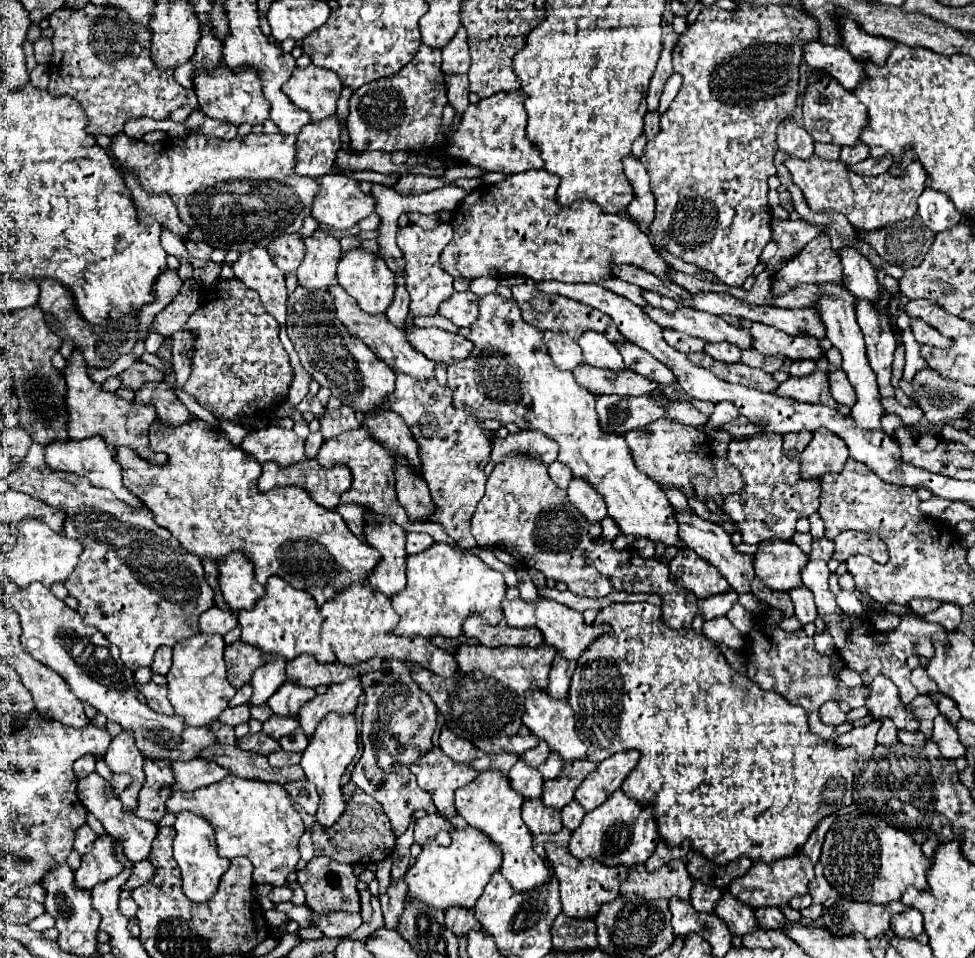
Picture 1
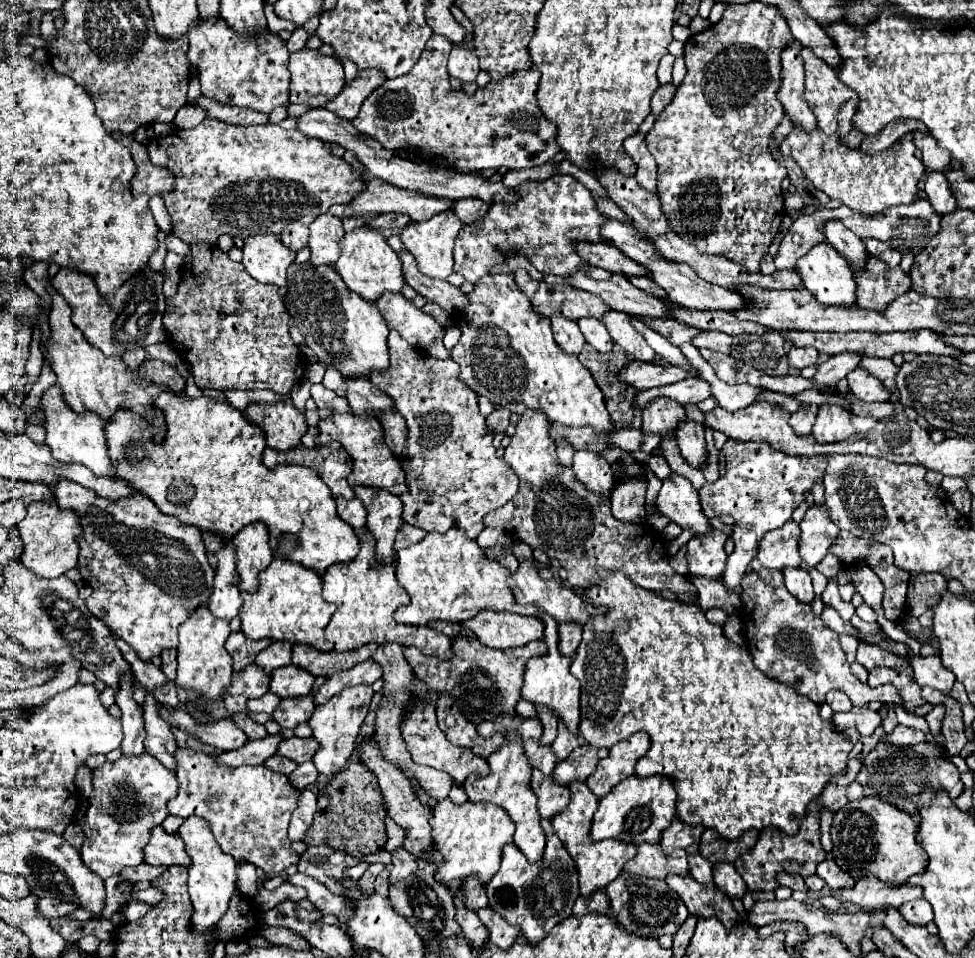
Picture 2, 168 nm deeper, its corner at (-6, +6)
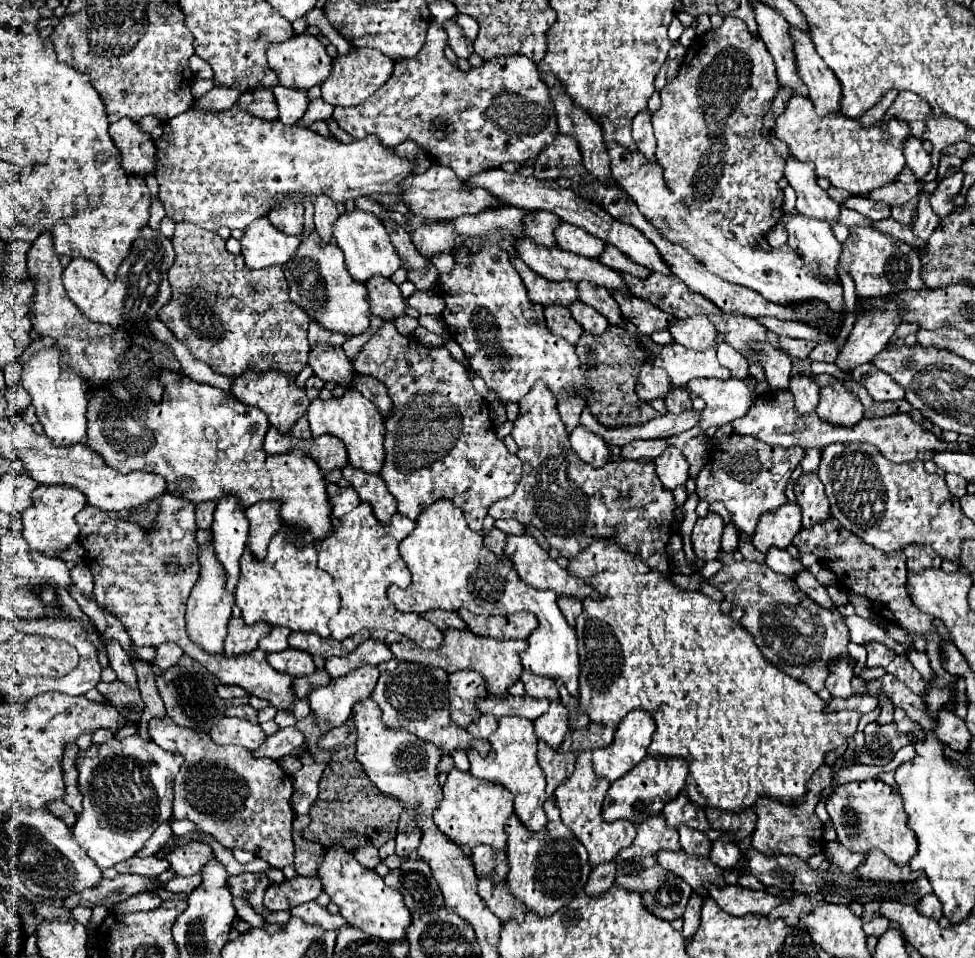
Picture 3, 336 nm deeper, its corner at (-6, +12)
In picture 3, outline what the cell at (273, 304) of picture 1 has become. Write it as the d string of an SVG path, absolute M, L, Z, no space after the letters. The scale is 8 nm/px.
M268 218L252 222L240 240L248 268L284 266L300 246L300 238L284 236Z

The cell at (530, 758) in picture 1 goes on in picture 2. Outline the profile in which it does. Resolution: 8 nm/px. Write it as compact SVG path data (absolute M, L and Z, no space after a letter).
M536 706L536 712L538 712L538 718L540 722L544 724L544 734L540 738L542 744L552 744L556 734L558 734L558 716L554 710L548 710L546 706Z

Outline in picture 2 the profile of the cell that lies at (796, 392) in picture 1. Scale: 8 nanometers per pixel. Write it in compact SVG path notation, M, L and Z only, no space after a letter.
M844 352L844 354L830 356L828 362L824 362L824 364L818 366L814 382L820 388L836 386L842 378L846 378L848 372L852 372L852 370L858 368L862 356L864 356L864 352Z

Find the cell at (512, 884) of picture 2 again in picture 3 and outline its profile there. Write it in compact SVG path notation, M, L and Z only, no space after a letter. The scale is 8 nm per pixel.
M554 798L546 802L546 812L548 812L548 824L538 834L528 832L514 814L506 822L506 834L508 834L506 860L510 868L506 876L506 884L512 896L538 916L552 916L552 912L560 910L564 904L576 898L576 892L582 892L588 874L592 870L584 846L560 822L560 812L554 804Z

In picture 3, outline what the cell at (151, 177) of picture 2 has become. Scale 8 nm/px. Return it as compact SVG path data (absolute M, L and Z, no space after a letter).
M118 120L110 124L110 136L122 154L122 168L128 174L146 178L156 170L156 146L154 140L144 134L134 120Z

